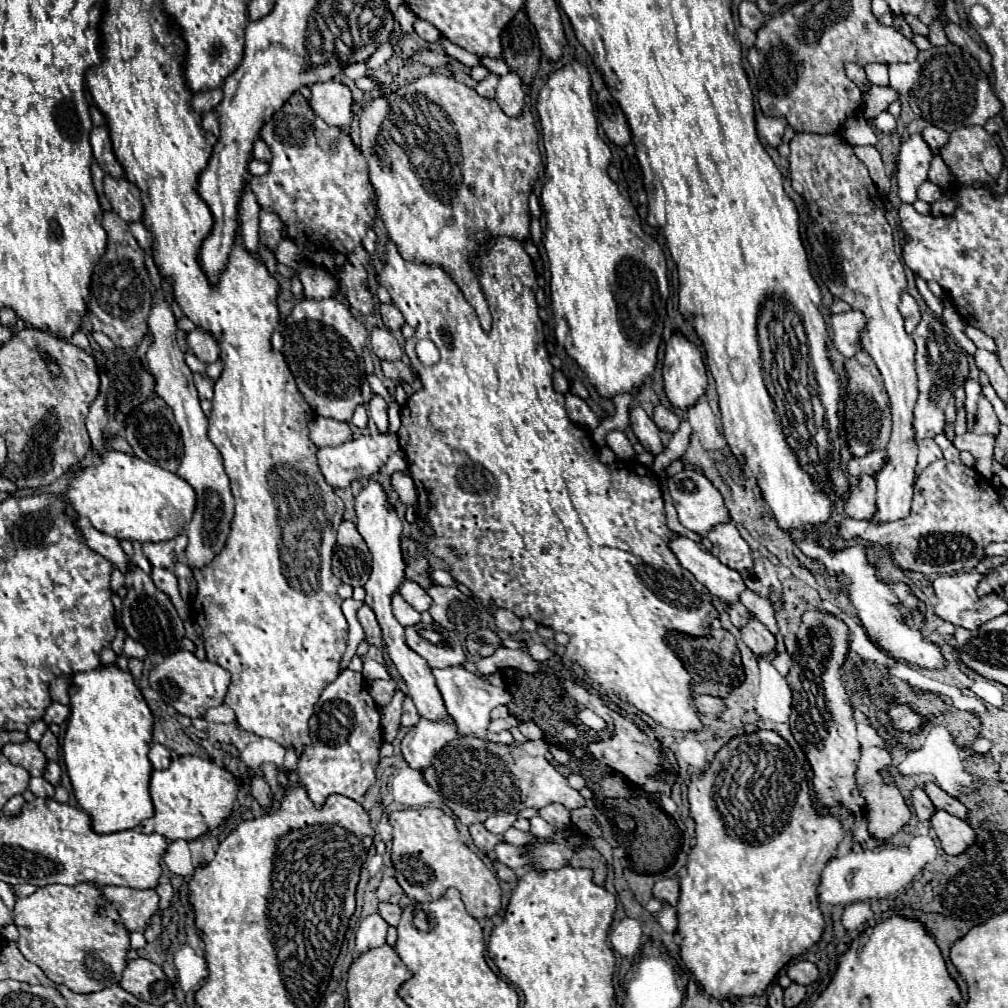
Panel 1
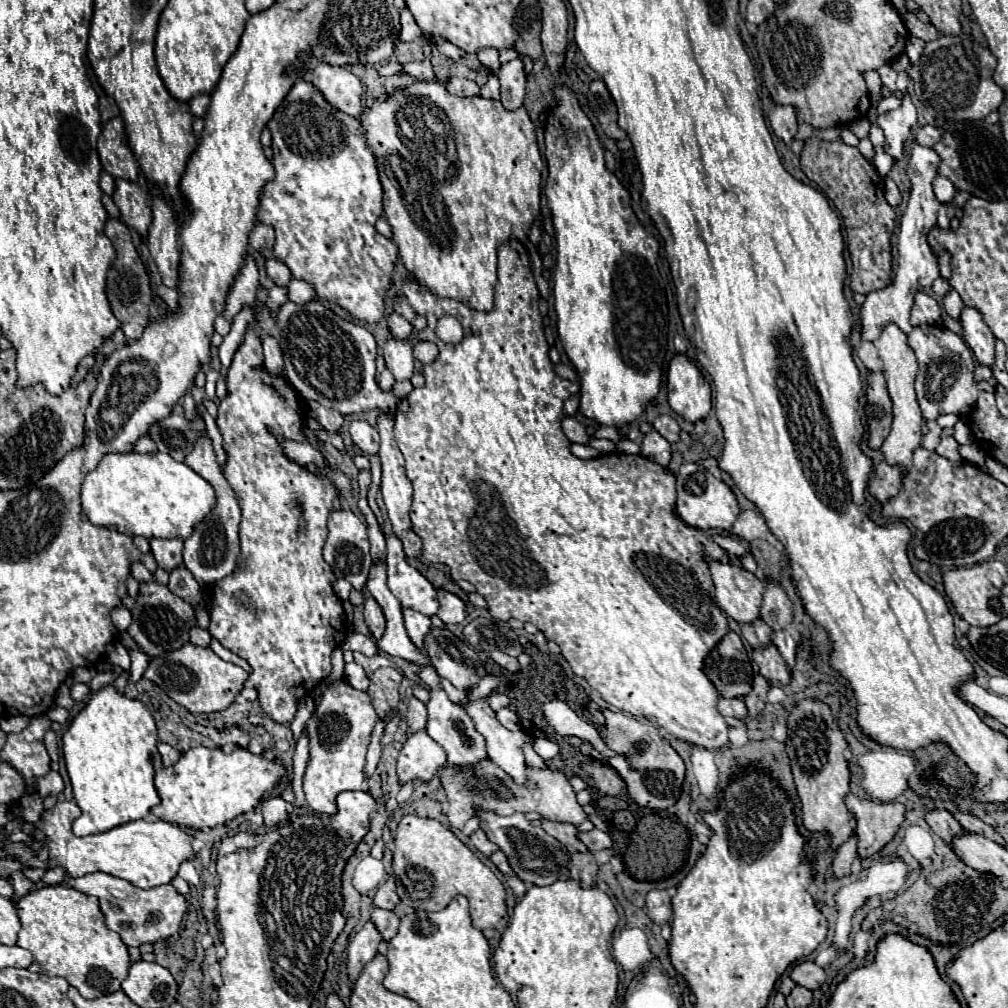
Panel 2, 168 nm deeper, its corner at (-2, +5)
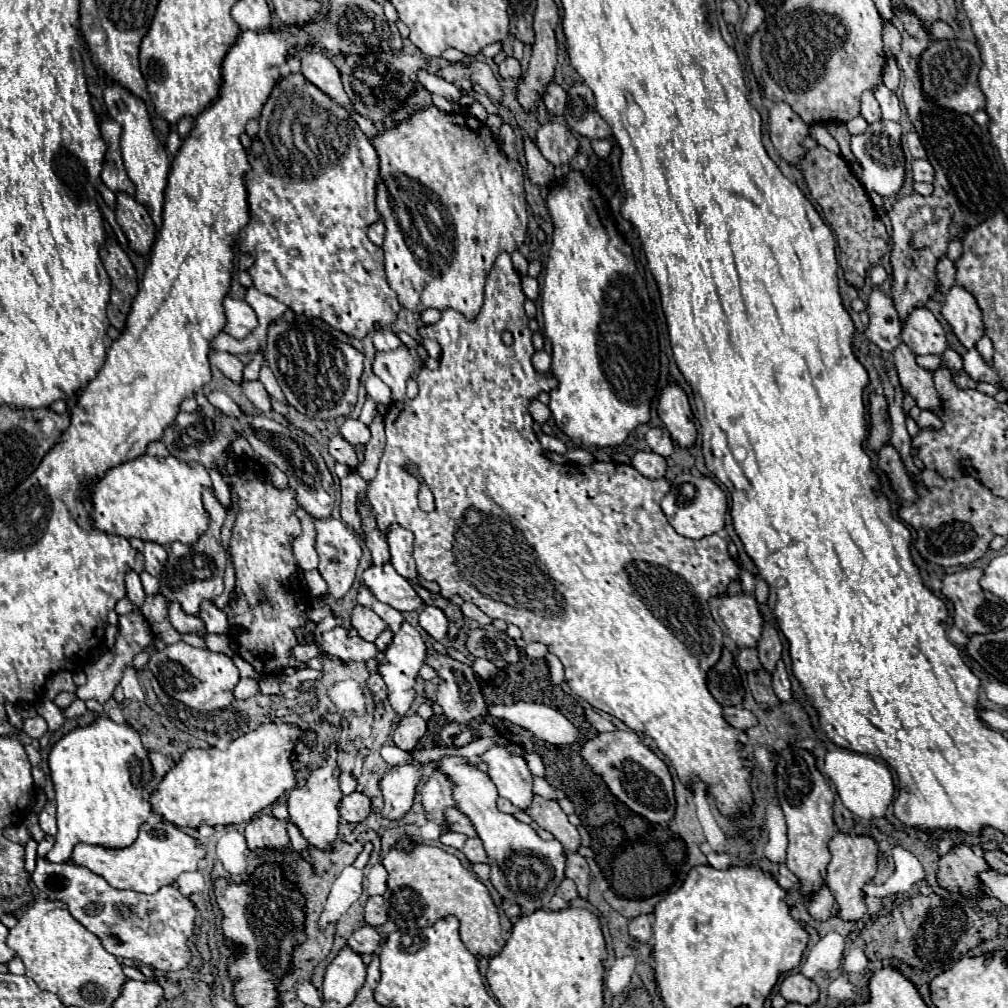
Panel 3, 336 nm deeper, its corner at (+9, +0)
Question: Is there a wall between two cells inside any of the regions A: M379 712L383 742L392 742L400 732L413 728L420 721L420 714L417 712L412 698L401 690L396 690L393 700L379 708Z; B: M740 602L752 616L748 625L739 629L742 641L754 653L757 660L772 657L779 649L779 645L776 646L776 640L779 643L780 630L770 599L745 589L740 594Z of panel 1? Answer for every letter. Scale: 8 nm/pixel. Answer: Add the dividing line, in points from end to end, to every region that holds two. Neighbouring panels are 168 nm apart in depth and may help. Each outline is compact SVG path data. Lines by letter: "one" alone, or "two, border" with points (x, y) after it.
A: two, border (406, 695), (402, 701), (400, 713), (400, 726), (403, 729)
B: two, border (752, 617), (759, 620), (777, 637)

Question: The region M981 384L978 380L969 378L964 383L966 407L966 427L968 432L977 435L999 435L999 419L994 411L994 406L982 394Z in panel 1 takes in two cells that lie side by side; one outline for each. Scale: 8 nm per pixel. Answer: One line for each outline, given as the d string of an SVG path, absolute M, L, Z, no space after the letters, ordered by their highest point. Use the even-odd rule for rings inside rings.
M969 378L966 380L966 383L964 383L964 391L965 393L965 404L963 405L966 407L966 427L968 432L973 432L974 424L976 420L977 415L977 406L979 397L982 394L982 388L981 384L978 380L974 380L972 378Z
M984 395L979 397L973 433L994 435L995 438L998 438L999 435L998 416L996 416L994 406Z

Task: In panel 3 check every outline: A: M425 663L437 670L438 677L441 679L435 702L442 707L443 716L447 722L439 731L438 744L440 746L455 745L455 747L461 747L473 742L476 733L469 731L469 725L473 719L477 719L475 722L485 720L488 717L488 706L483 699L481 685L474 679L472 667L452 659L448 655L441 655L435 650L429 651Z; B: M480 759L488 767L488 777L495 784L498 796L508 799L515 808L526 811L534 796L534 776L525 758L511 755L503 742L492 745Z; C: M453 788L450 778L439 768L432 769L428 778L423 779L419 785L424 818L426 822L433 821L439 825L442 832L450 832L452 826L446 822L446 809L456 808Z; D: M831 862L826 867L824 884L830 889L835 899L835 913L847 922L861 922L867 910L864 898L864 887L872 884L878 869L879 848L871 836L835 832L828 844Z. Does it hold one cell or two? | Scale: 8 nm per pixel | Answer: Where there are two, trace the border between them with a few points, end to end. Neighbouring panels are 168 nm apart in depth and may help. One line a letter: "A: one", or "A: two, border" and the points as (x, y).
A: one
B: one
C: one
D: one

